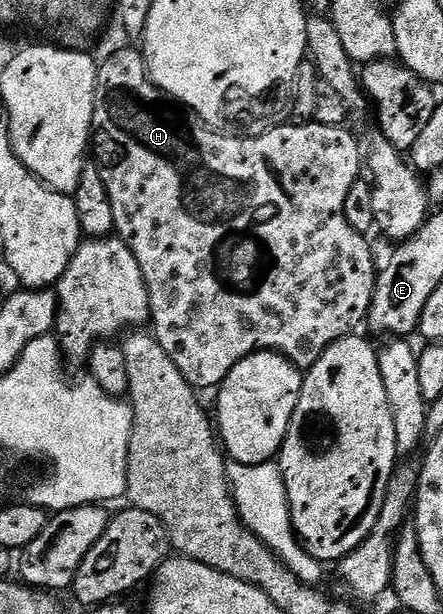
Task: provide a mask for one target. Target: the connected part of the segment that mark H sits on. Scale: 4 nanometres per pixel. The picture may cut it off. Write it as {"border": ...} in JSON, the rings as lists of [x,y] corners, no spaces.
{"border":[[[137,47],[122,48],[98,65],[98,85],[94,99],[94,131],[92,160],[112,201],[112,218],[117,239],[123,240],[140,262],[140,274],[148,286],[152,334],[164,346],[164,354],[176,362],[176,370],[195,390],[217,389],[224,378],[245,356],[253,352],[278,352],[303,370],[310,368],[340,338],[363,327],[370,315],[374,288],[378,284],[379,269],[374,268],[374,252],[369,239],[349,225],[345,217],[345,203],[349,191],[360,178],[364,168],[364,152],[349,127],[324,126],[313,122],[283,122],[259,136],[240,136],[219,132],[204,123],[185,104],[171,100],[150,80],[146,57]]]}

